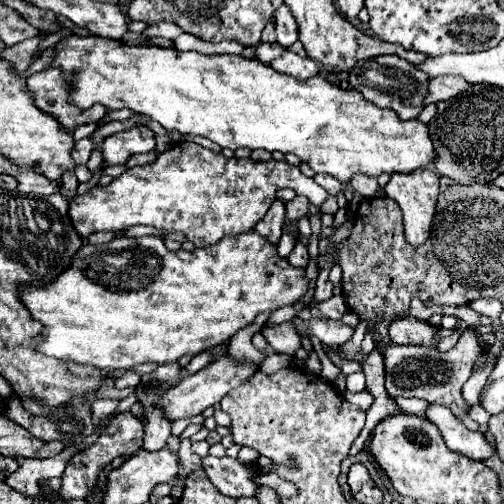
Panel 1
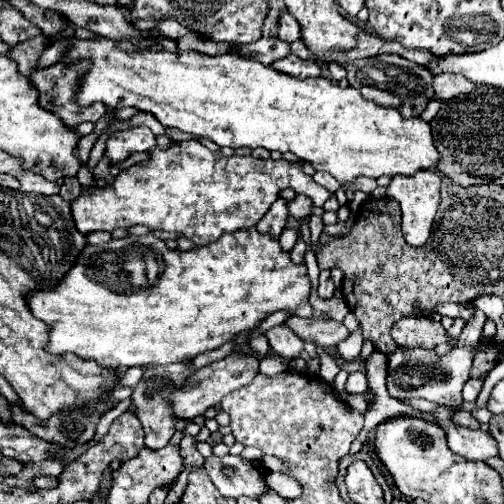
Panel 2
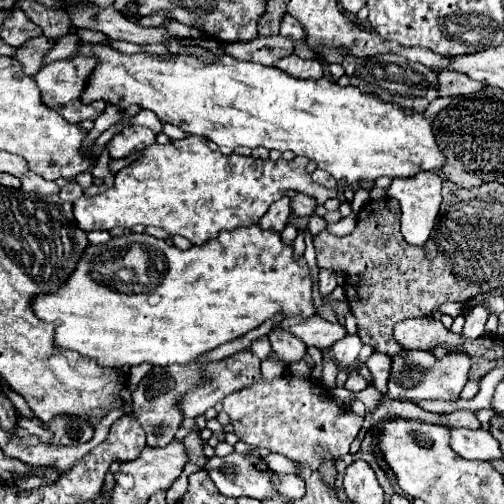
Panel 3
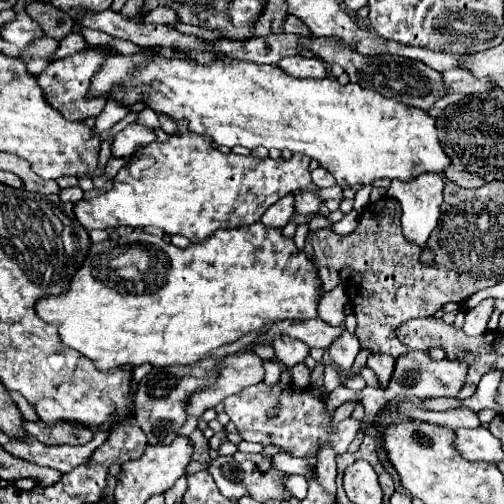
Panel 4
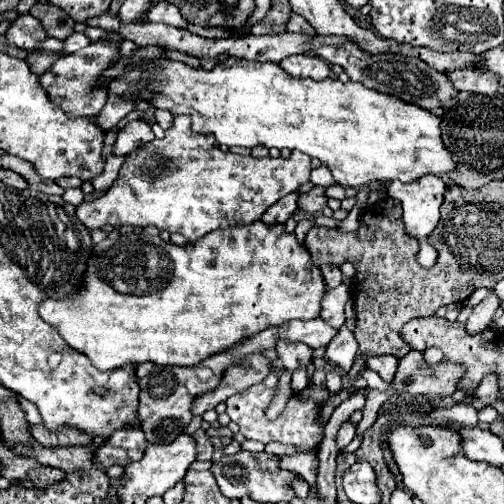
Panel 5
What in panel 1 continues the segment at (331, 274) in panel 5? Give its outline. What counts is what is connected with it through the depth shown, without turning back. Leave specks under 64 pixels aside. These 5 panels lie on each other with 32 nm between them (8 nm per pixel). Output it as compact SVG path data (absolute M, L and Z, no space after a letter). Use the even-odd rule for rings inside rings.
M320 270L320 276L318 276L318 282L316 282L316 292L314 292L314 302L324 302L328 298L332 298L332 282L328 280L328 272L330 270Z

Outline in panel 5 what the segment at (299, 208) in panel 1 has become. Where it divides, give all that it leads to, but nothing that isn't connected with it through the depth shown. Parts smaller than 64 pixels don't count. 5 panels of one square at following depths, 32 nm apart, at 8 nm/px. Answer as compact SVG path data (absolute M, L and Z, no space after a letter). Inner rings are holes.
M314 186L310 192L298 196L298 208L306 214L318 214L326 206L326 196L322 186Z

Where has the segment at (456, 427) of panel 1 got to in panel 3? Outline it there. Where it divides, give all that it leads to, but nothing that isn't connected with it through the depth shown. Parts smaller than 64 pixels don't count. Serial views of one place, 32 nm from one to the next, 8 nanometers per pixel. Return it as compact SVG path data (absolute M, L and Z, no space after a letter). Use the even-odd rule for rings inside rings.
M450 428L450 448L466 460L492 460L500 458L500 446L488 430Z

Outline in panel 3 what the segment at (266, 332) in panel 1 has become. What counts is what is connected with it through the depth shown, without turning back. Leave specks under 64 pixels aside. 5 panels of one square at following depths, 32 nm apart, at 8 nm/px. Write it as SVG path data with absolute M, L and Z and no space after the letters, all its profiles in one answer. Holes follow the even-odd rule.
M274 328L274 330L268 334L268 340L270 340L270 344L272 344L274 354L276 354L282 362L286 362L286 364L298 362L298 360L302 360L304 354L306 354L306 344L304 344L300 338L292 336L290 332L282 330L282 328Z

